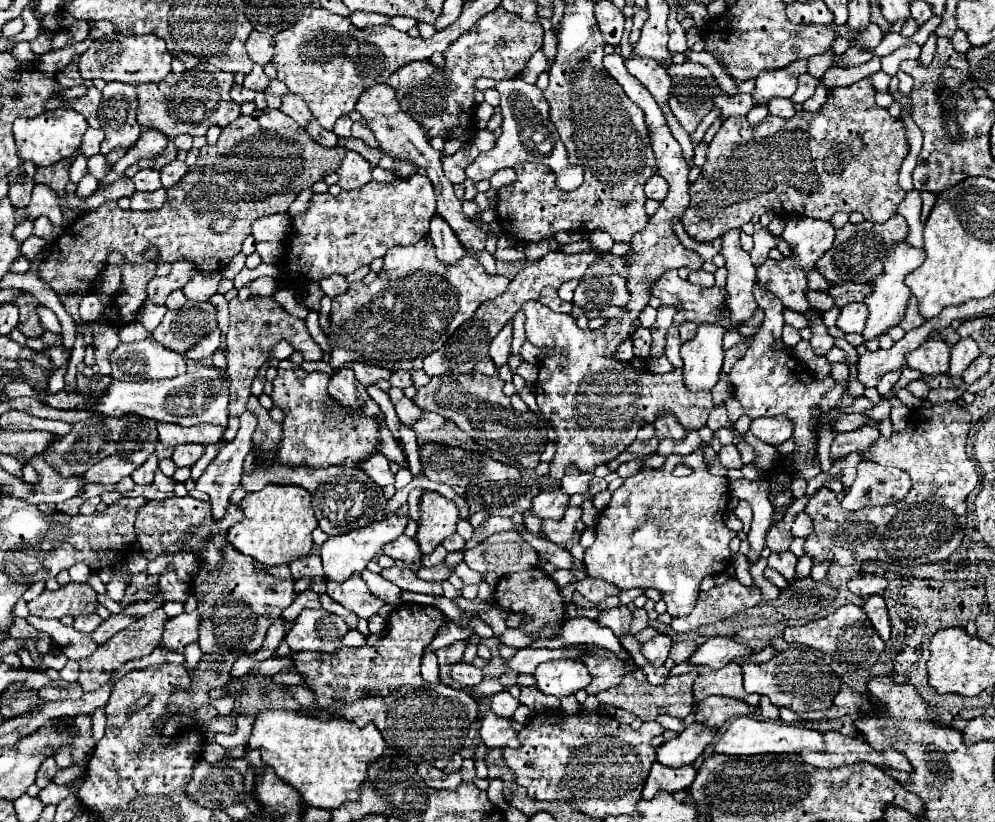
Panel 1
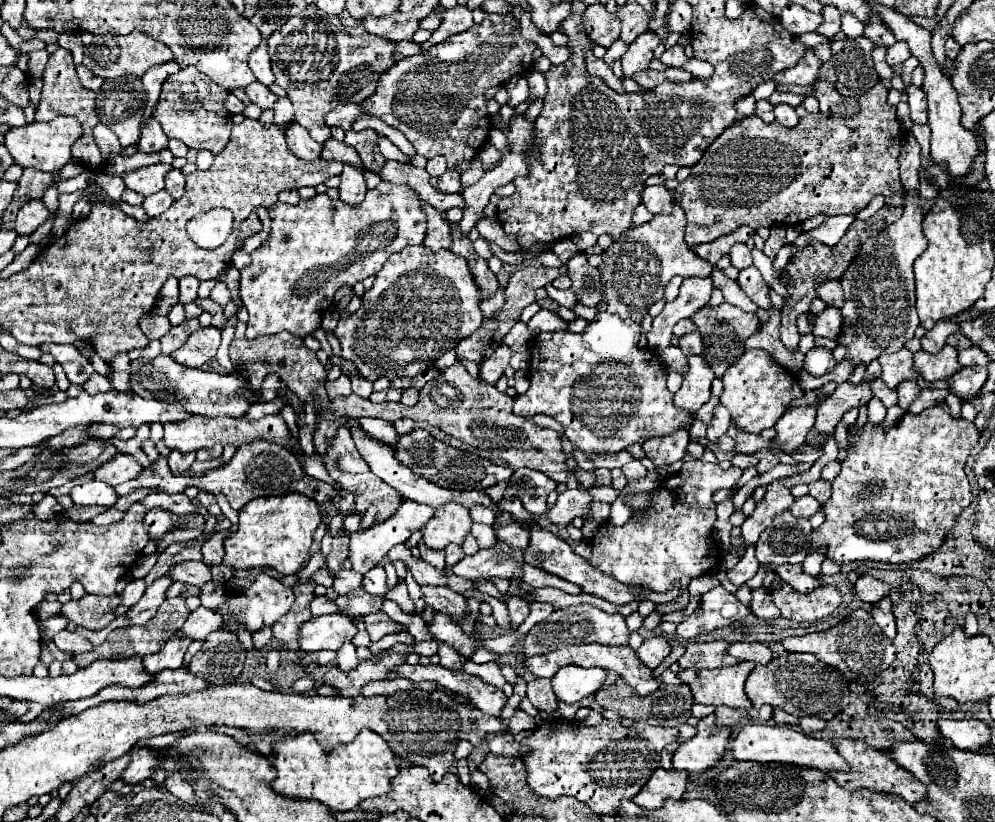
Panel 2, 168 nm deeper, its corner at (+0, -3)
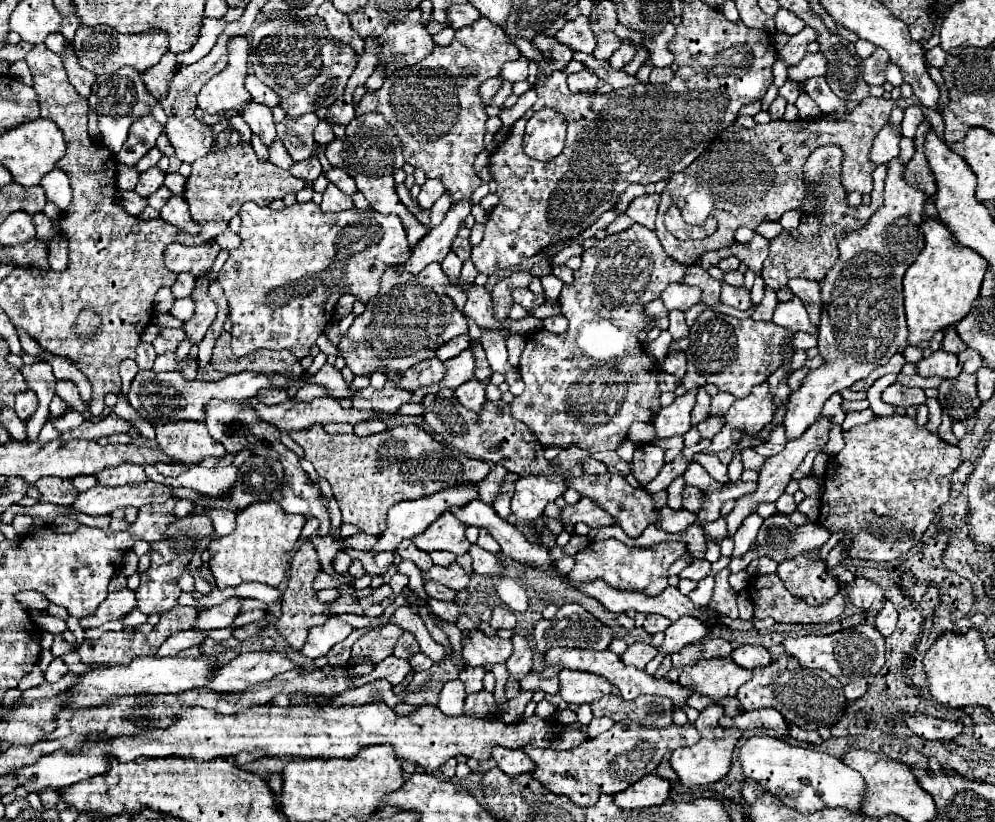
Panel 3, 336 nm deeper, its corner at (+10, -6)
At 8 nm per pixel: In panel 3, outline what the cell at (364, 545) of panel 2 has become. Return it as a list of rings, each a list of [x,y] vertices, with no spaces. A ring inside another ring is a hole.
[[[452,487],[448,491],[438,491],[434,495],[422,497],[422,499],[412,499],[412,501],[398,501],[394,503],[394,507],[390,507],[388,511],[388,519],[386,519],[386,531],[378,537],[376,545],[372,547],[370,555],[376,555],[380,551],[394,551],[398,547],[398,543],[402,543],[402,539],[412,539],[416,535],[420,535],[432,521],[436,521],[448,507],[452,505],[466,505],[470,499],[476,499],[478,491],[476,487]]]

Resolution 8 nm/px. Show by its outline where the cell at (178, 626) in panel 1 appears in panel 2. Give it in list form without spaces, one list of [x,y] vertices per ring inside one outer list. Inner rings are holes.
[[[200,606],[198,610],[194,610],[188,620],[184,622],[184,628],[178,632],[178,636],[188,636],[192,640],[206,640],[206,636],[210,632],[216,632],[222,628],[222,614],[218,610],[210,610]]]

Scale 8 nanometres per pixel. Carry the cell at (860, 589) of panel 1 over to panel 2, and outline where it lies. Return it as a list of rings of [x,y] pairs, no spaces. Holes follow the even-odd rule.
[[[864,574],[864,576],[858,578],[854,590],[856,590],[858,600],[868,602],[868,604],[876,604],[876,602],[882,600],[884,596],[888,596],[890,586],[888,586],[886,582],[882,582],[882,580],[876,580],[876,578]]]

